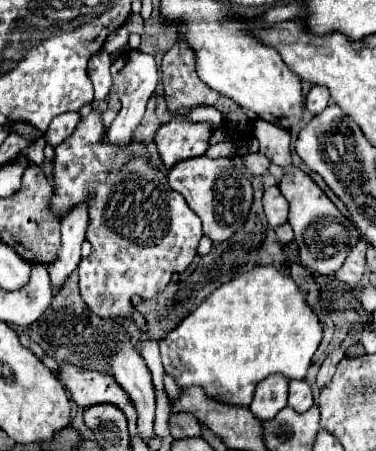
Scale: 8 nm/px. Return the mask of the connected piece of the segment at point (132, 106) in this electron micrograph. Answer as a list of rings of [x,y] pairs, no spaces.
[[[128,50],[126,54],[122,54],[122,56],[118,56],[114,60],[114,64],[112,64],[112,80],[114,80],[114,92],[122,100],[122,108],[120,108],[116,120],[112,122],[112,126],[108,128],[108,142],[112,146],[116,146],[116,148],[122,148],[132,140],[132,134],[134,134],[140,118],[144,116],[146,102],[156,90],[158,68],[156,68],[156,64],[152,64],[150,58],[144,58],[142,52]]]

